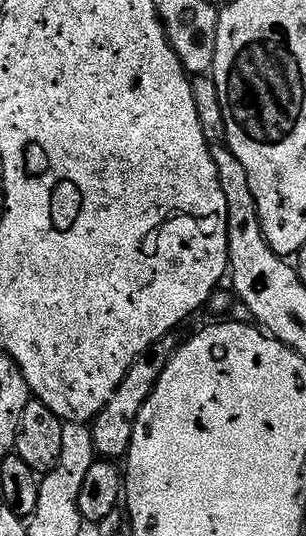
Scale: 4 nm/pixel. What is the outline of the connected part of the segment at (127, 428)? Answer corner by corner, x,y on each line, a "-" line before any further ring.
170,333
159,340
158,343
153,343
142,355
138,355
131,365
131,369
127,369
119,389
115,389
111,401
107,401
107,405
103,405
101,412
93,418
91,424
93,449
102,460
121,461
128,456
135,421
139,417
147,397
153,392
153,386
159,381
163,369
169,364
169,360
173,358
173,352
179,346
177,337
176,334

